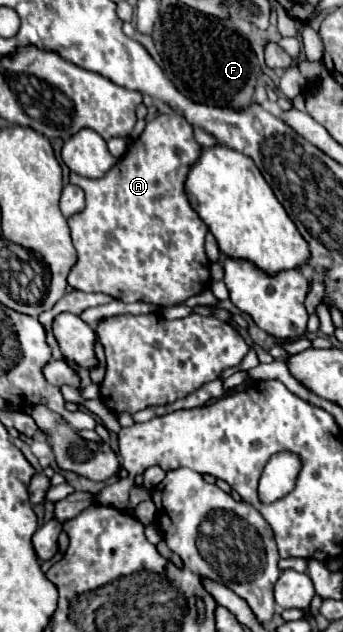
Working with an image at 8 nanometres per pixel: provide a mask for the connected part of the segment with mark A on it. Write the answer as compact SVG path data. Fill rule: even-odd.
M180 112L158 114L154 120L150 120L146 124L140 138L134 140L128 146L126 154L122 158L118 158L118 162L106 172L106 176L90 180L90 178L82 178L82 176L78 176L74 172L70 174L70 182L80 186L86 192L86 208L68 218L68 226L72 230L72 242L74 242L74 248L78 250L78 262L76 262L74 270L68 276L68 284L72 288L82 290L82 292L102 292L102 294L108 294L108 296L118 298L122 302L148 302L148 304L154 304L154 306L174 306L174 304L184 304L190 296L196 296L196 294L200 294L202 290L206 290L210 286L210 260L208 260L208 256L204 252L204 236L208 232L208 226L202 222L202 218L190 206L188 196L184 192L186 176L188 176L190 168L198 162L200 154L202 154L202 146L196 142L194 126L184 118L184 114L180 114Z

